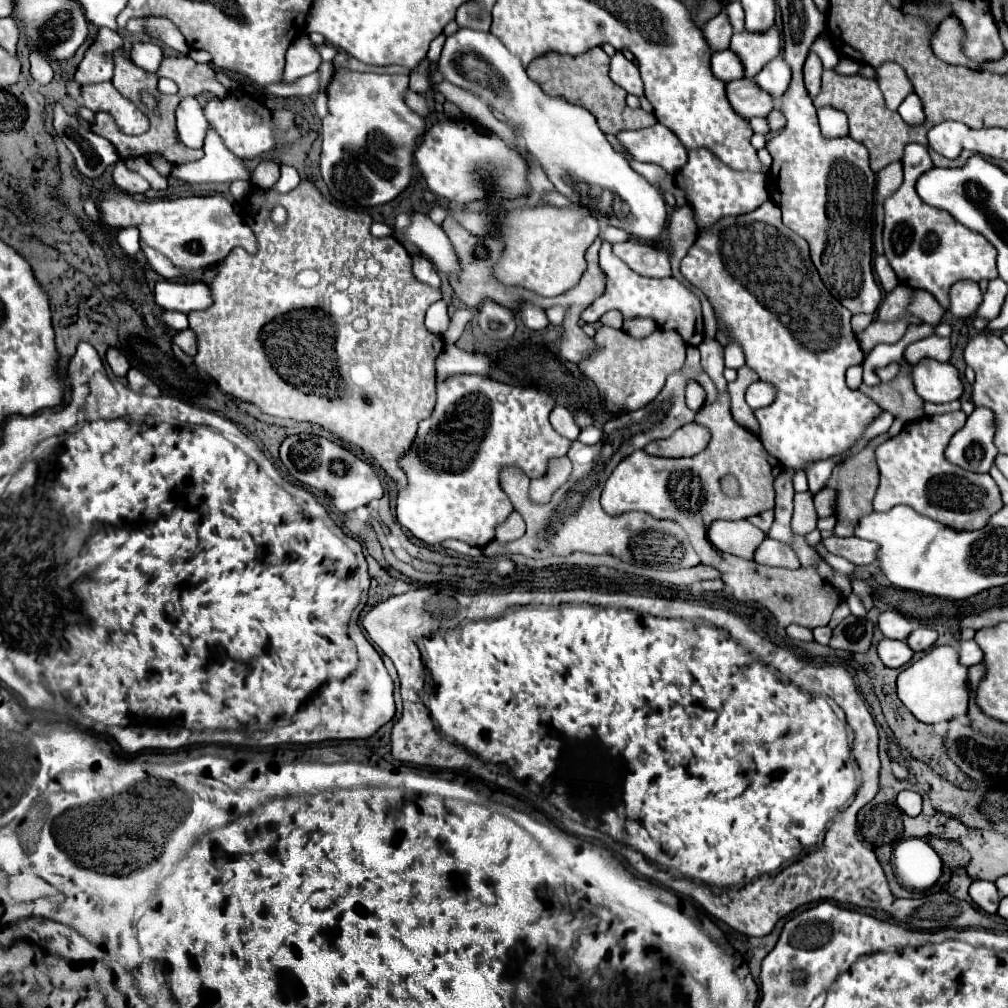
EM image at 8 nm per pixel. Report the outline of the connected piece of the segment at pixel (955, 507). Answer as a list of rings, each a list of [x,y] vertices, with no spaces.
[[[949,412],[941,416],[925,416],[919,422],[907,424],[899,436],[883,442],[877,448],[877,464],[881,472],[881,484],[873,500],[877,512],[891,510],[897,504],[907,504],[919,514],[929,516],[949,528],[979,530],[989,522],[993,512],[1003,508],[1001,492],[989,474],[967,472],[945,460],[945,448],[951,436],[963,428],[967,420],[965,412]]]

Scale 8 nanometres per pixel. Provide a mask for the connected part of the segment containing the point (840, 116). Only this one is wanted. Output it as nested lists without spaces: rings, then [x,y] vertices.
[[[821,108],[817,110],[819,114],[819,124],[821,124],[821,134],[823,138],[839,138],[839,136],[845,136],[849,134],[849,128],[847,128],[847,116],[839,110],[833,110],[833,108]]]

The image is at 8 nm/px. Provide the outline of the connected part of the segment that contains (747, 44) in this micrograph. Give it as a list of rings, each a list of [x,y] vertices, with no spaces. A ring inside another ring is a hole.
[[[771,26],[765,32],[737,32],[731,38],[733,52],[741,58],[745,66],[745,76],[755,78],[755,74],[781,52],[781,34],[777,26]]]

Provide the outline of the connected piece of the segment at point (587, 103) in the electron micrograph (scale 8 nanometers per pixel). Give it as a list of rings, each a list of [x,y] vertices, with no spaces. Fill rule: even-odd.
[[[597,46],[581,56],[561,56],[559,52],[547,52],[537,60],[529,62],[527,74],[541,84],[541,88],[551,96],[565,96],[573,104],[585,106],[599,122],[603,132],[623,132],[623,130],[643,130],[657,122],[653,112],[633,110],[625,104],[625,90],[609,78],[609,56]]]

